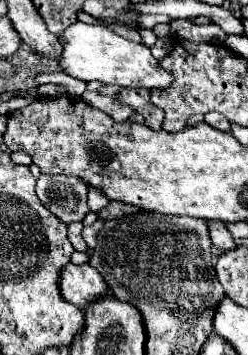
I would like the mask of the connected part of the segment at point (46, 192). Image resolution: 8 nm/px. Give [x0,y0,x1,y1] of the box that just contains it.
[37,175,89,223]

